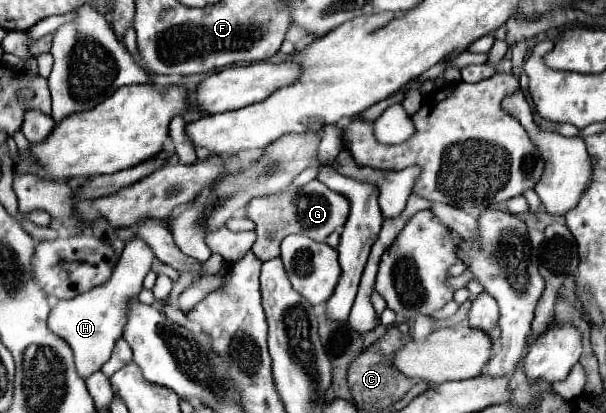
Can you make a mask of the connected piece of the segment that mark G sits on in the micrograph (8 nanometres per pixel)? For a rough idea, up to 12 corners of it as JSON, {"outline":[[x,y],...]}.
{"outline":[[318,180],[254,198],[246,216],[262,262],[288,234],[322,242],[346,222],[348,200]]}

